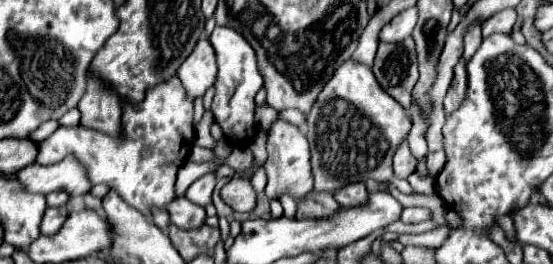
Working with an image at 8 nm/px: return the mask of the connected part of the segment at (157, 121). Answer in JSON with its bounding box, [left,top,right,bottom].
[37,75,193,217]

